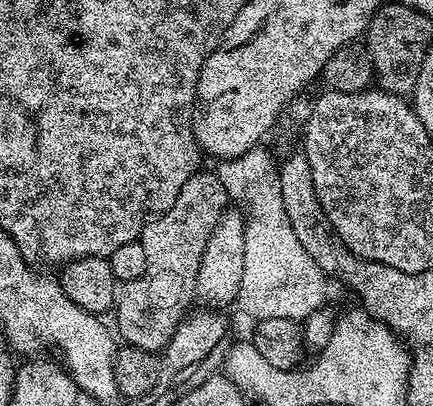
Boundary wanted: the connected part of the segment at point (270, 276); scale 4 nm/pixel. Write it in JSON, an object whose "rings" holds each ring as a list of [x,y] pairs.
{"rings":[[[244,157],[242,159],[224,159],[218,164],[217,174],[221,185],[225,185],[228,196],[232,200],[235,199],[245,212],[247,224],[245,225],[245,269],[241,269],[241,285],[239,286],[239,298],[237,307],[240,307],[247,315],[252,315],[252,320],[258,321],[268,319],[269,317],[285,317],[296,321],[305,321],[314,311],[320,310],[324,306],[323,298],[327,295],[327,283],[322,269],[313,261],[313,257],[309,257],[309,253],[305,253],[305,249],[301,246],[301,241],[297,241],[297,236],[293,233],[293,225],[289,225],[289,213],[285,213],[285,201],[281,201],[281,193],[279,192],[279,180],[277,178],[276,164],[269,159],[255,159],[256,157]]]}

